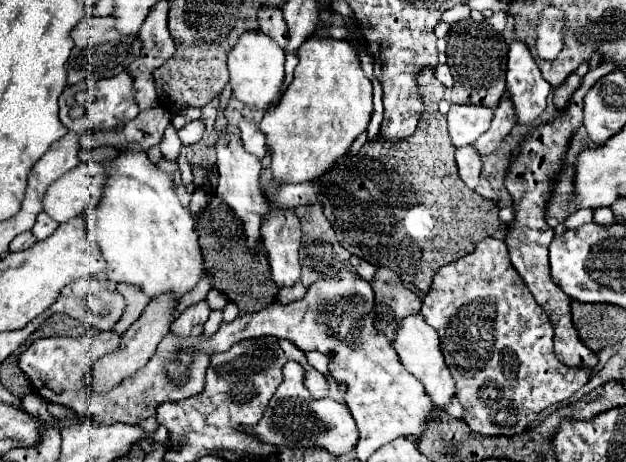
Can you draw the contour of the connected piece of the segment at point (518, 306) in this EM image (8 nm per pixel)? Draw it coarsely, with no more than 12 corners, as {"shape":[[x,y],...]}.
{"shape":[[504,240],[436,272],[440,336],[464,422],[522,434],[588,372]]}

